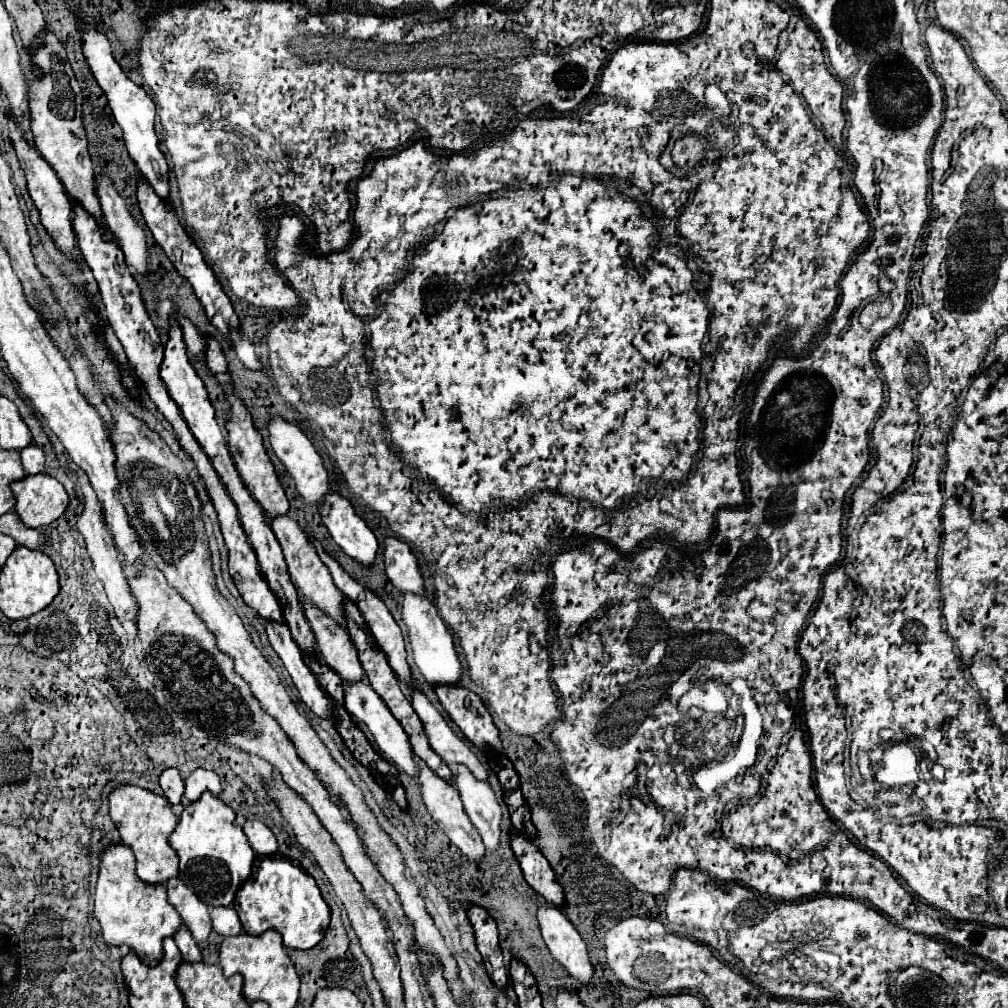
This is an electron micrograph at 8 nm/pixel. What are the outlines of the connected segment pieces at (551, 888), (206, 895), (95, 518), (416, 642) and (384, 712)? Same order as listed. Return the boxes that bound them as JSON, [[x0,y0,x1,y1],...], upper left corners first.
[[510,833,564,905],[168,791,256,935],[68,463,138,623],[402,593,460,685],[344,681,418,777]]

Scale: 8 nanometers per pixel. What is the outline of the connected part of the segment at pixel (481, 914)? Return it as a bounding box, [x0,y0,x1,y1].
[468,905,508,989]

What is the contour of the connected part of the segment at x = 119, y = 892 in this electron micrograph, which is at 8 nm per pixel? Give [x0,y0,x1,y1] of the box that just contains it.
[94,845,182,965]

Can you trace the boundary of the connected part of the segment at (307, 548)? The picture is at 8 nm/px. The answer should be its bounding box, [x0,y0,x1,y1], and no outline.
[270,515,344,623]

